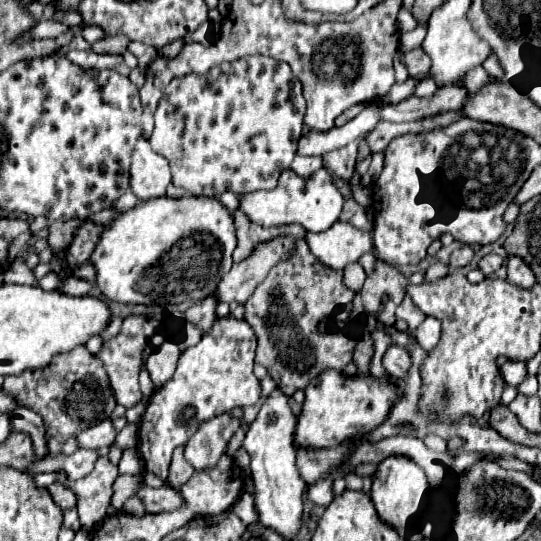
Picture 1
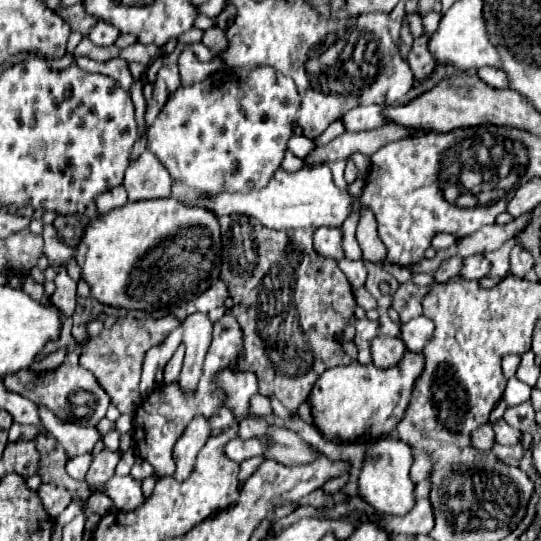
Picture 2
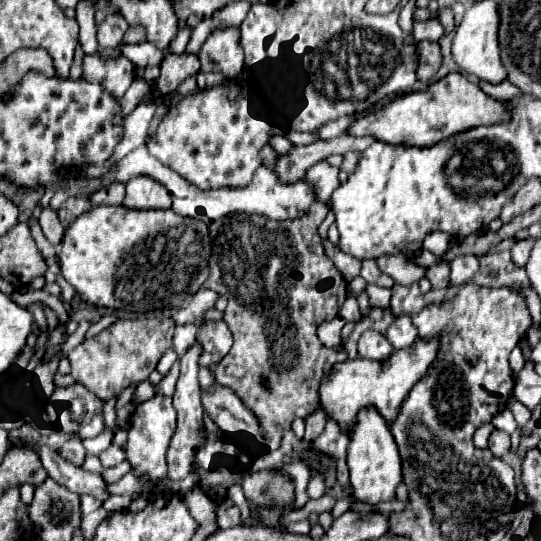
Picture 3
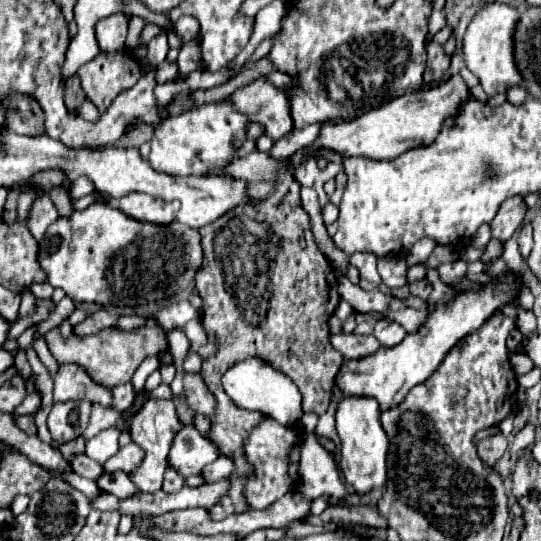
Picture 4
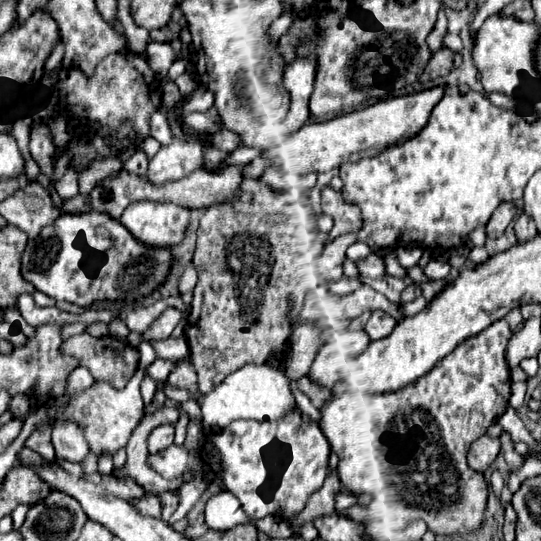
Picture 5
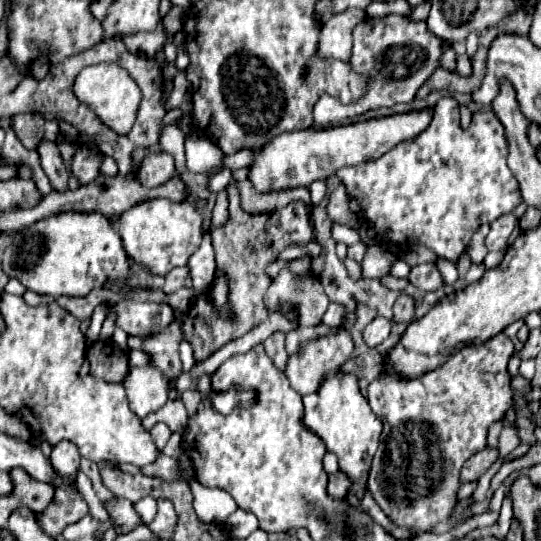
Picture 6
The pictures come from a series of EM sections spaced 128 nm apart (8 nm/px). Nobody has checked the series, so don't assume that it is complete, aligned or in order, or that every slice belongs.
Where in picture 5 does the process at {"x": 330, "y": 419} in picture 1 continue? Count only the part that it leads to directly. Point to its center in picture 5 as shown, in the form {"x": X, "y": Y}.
{"x": 537, "y": 272}

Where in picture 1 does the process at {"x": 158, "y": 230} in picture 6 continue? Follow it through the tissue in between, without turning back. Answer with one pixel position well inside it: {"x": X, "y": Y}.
{"x": 150, "y": 173}

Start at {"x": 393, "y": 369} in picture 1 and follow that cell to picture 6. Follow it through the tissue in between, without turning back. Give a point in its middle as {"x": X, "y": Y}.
{"x": 306, "y": 370}

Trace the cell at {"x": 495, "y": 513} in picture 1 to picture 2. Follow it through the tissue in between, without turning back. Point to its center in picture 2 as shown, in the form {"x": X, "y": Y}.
{"x": 478, "y": 501}

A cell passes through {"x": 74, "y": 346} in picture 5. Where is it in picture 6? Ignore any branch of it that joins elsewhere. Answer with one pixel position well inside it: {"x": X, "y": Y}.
{"x": 108, "y": 363}

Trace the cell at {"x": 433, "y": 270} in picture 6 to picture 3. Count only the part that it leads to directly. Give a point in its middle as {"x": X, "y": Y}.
{"x": 463, "y": 269}

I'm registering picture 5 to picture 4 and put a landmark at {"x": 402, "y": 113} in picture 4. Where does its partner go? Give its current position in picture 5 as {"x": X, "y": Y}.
{"x": 401, "y": 108}

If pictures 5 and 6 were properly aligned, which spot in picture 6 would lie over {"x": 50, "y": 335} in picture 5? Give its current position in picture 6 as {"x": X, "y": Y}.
{"x": 49, "y": 330}

